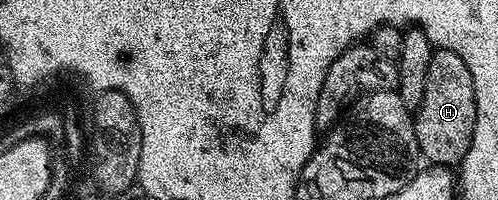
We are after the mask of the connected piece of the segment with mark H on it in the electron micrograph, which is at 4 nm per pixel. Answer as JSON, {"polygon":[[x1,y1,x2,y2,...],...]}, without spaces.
{"polygon":[[446,48,434,51,429,69,427,70,427,82,423,90,423,102,415,110,413,116,413,129,417,139,417,151,422,157,425,156,430,165,433,166,457,166,461,159,467,154,467,150,473,141,473,131,477,125,477,99,475,98,475,86,471,78,471,70,467,70,467,62,459,58]]}

